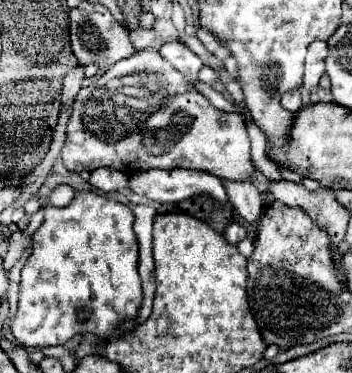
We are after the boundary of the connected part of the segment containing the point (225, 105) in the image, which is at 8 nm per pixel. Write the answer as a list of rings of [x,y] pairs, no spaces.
[[[199,79],[194,81],[195,88],[202,93],[208,100],[218,108],[224,112],[236,112],[237,110],[234,108],[232,110],[232,106],[234,105],[232,102],[223,98],[223,95],[212,89],[208,84],[201,82]]]

